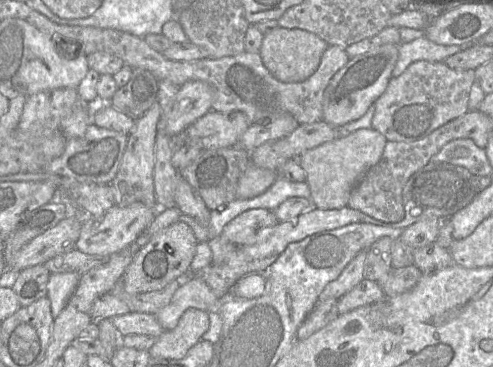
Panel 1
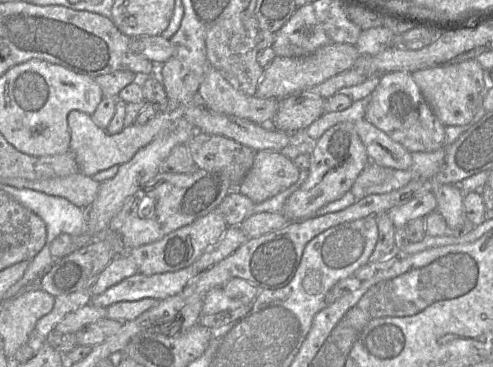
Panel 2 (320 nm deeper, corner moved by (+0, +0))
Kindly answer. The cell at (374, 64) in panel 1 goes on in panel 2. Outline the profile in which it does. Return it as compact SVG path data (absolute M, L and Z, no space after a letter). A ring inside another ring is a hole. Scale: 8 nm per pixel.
M341 122L329 128L312 146L309 176L286 200L281 213L289 222L316 216L317 211L349 192L369 162L354 122Z

